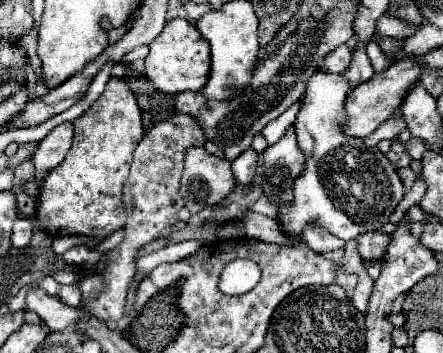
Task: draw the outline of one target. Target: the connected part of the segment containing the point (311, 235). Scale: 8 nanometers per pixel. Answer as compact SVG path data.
M306 229L302 239L310 249L342 249L346 245L346 241L340 241L338 237L332 237L324 229Z

